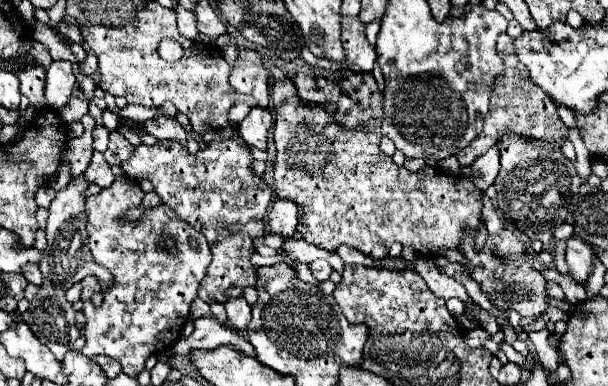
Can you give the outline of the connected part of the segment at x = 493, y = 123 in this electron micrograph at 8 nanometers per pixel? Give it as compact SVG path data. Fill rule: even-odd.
M501 33L501 37L497 39L497 51L501 53L501 57L505 61L505 71L503 71L503 77L497 77L497 89L493 91L491 107L483 121L483 131L477 135L477 141L473 141L473 145L469 145L469 149L461 149L461 153L455 155L459 159L461 167L473 165L473 161L477 157L481 157L489 147L493 147L503 133L515 133L525 139L539 139L553 147L561 147L561 141L567 139L567 127L559 119L555 105L541 91L541 87L537 87L533 81L529 81L529 75L525 73L525 67L519 63L519 57L515 53L513 39L507 33Z

